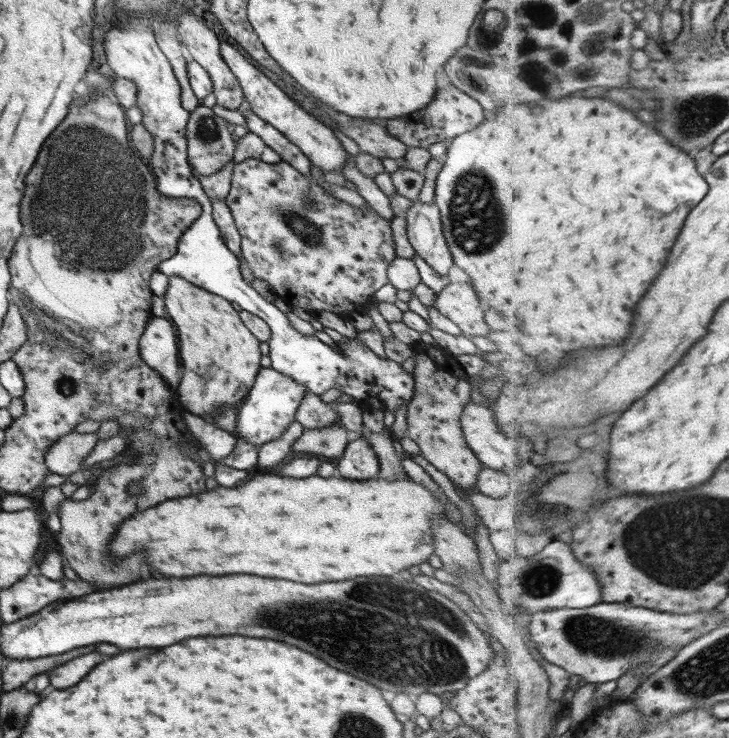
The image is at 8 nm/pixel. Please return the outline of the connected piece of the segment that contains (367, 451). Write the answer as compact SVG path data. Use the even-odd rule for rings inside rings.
M353 436L335 468L342 478L348 480L372 480L380 471L380 462L374 448L368 446L364 438Z

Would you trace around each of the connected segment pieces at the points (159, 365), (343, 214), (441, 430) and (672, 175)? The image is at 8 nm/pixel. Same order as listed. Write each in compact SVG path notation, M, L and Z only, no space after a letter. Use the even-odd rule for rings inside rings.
M152 316L144 333L141 334L138 346L139 354L152 368L156 370L170 390L176 390L180 382L178 374L179 348L176 345L176 334L172 322L164 317Z
M248 158L234 165L232 173L231 187L228 197L225 199L226 205L235 220L235 225L241 236L241 251L246 262L254 274L254 278L260 278L260 282L268 282L268 286L272 286L275 292L275 298L282 298L288 306L300 306L300 310L308 310L312 313L316 311L328 311L337 314L340 318L349 320L356 311L366 311L368 302L374 298L376 290L382 288L384 284L388 284L387 270L391 260L396 258L396 250L394 248L394 240L392 239L392 230L388 220L384 220L378 212L374 211L370 206L368 210L355 208L347 203L341 202L334 196L325 192L318 183L308 180L304 174L300 174L296 168L292 168L288 162L280 161L276 164L268 164L256 158Z
M418 344L413 348L412 358L416 362L413 370L416 383L406 414L407 436L419 446L419 453L440 472L446 474L457 488L462 491L472 488L476 490L478 474L484 466L466 444L460 424L462 410L470 400L472 389L468 375L455 355L444 348Z
M568 96L562 100L542 100L536 104L500 105L476 128L454 137L442 161L442 169L438 172L435 181L434 204L441 214L443 233L452 260L468 274L476 294L487 308L489 317L497 325L510 329L512 324L508 324L504 318L506 316L520 318L520 328L524 330L522 353L540 358L544 372L558 370L564 358L576 350L594 348L594 346L616 346L630 336L634 312L642 296L648 292L648 288L654 284L658 274L664 270L668 256L672 254L672 248L692 208L696 208L710 192L708 180L700 174L696 160L688 152L684 152L680 146L674 146L666 136L662 136L654 126L640 120L632 110L624 110L620 104L604 98ZM686 204L690 206L690 210L680 212L680 208L684 208Z

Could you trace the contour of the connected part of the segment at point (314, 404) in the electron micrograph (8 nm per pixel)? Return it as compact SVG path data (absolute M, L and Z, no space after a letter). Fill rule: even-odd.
M312 391L306 392L306 396L302 398L295 416L295 420L306 430L334 426L337 419L337 411L334 411L334 407L322 401Z

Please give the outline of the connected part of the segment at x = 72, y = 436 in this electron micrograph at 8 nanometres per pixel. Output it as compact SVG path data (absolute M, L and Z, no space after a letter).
M75 430L60 437L48 447L44 462L50 473L68 476L80 470L84 459L98 442L98 433L77 433Z

